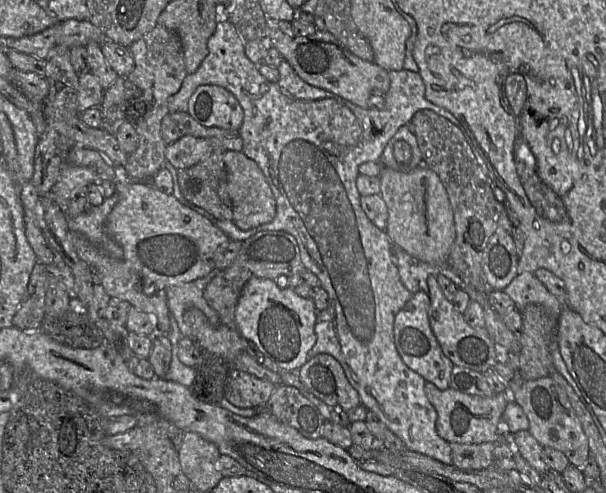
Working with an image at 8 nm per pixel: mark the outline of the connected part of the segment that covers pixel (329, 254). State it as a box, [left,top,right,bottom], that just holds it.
[168,21,465,465]

